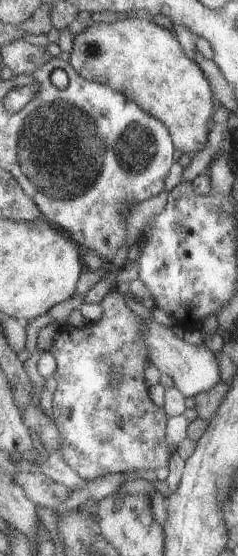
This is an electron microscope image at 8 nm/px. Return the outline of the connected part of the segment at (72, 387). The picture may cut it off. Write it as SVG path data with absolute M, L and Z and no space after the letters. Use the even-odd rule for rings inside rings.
M111 289L99 302L102 315L99 322L88 323L89 335L77 332L81 340L69 336L69 326L61 325L59 336L49 346L55 362L53 373L56 388L52 394L52 418L61 434L61 448L58 454L73 472L80 478L91 480L106 474L124 472L142 473L153 470L156 480L160 482L167 476L167 461L171 456L165 438L165 426L168 417L164 408L155 405L147 395L148 386L143 378L147 365L147 348L141 334L141 317L129 310L122 297L124 291ZM109 374L119 374L119 382L111 382Z

